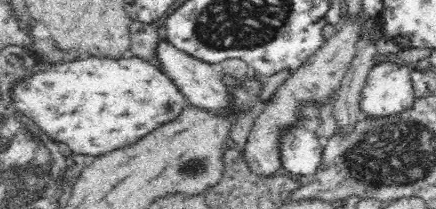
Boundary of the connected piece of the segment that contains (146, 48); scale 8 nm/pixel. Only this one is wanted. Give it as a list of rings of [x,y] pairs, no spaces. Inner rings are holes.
[[[132,21],[129,26],[130,50],[133,50],[134,57],[141,58],[160,68],[155,55],[155,46],[159,42],[157,30],[158,24]]]

